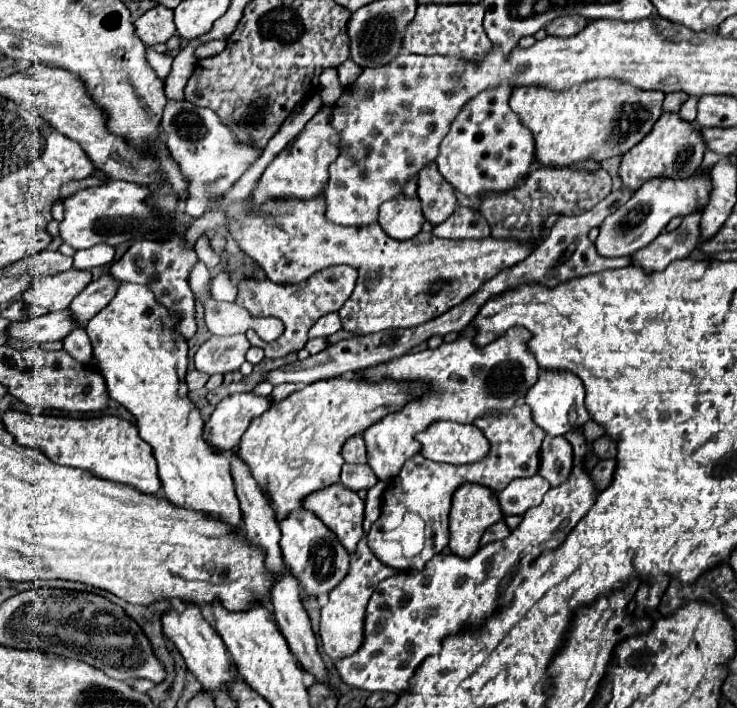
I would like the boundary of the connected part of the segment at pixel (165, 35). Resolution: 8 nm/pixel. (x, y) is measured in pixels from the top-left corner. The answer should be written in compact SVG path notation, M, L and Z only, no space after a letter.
M157 5L149 11L145 11L137 21L137 35L139 39L151 47L155 43L165 43L167 39L171 39L177 33L177 27L173 23L173 9L165 7L165 5Z

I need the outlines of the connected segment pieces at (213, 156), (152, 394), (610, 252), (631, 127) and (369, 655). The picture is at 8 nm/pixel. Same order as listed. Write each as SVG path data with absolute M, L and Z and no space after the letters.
M187 99L167 101L161 125L167 137L167 149L187 179L189 197L185 199L185 211L191 217L201 217L211 205L211 197L221 197L227 193L245 173L245 169L261 155L259 149L237 143L211 109L193 105Z
M121 283L111 303L87 323L85 331L93 343L93 359L97 361L97 367L105 377L109 397L135 415L141 439L153 447L165 497L177 507L195 509L209 517L215 517L229 525L235 533L239 533L243 521L239 499L235 495L235 483L229 471L229 455L221 457L219 453L209 451L211 447L207 445L207 441L203 441L203 419L199 415L199 409L189 401L185 385L187 341L175 333L173 321L175 317L155 301L153 293L147 287Z
M695 173L687 179L651 179L639 191L635 191L625 205L621 205L603 221L599 237L595 241L599 255L605 257L633 255L635 251L649 245L673 217L677 215L685 217L697 207L703 207L709 199L709 189L711 183L707 173Z
M593 79L567 91L551 91L547 87L517 87L511 93L509 105L519 115L521 123L533 133L535 163L541 167L571 167L585 159L595 159L595 163L601 163L609 157L625 155L653 129L657 117L661 117L663 97L665 95L661 91L637 91L629 83L617 79Z
M573 431L565 437L573 445L575 455L575 467L569 479L559 487L549 489L543 503L529 509L507 539L493 541L477 549L477 553L469 559L453 553L439 553L421 571L399 571L377 585L377 589L383 591L373 591L367 603L365 639L359 651L335 663L347 685L365 691L405 691L413 671L439 647L443 637L467 623L481 625L487 615L511 599L513 591L523 581L529 563L545 549L555 549L561 539L569 535L569 531L595 503L597 491L581 465L587 451L581 431Z

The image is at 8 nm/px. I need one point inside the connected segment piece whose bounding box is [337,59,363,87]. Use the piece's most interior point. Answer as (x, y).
(348, 71)

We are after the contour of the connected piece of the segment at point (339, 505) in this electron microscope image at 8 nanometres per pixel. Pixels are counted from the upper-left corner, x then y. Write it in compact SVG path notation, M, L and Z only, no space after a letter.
M341 483L325 487L305 497L303 507L315 513L345 545L349 555L357 549L363 533L363 499Z

